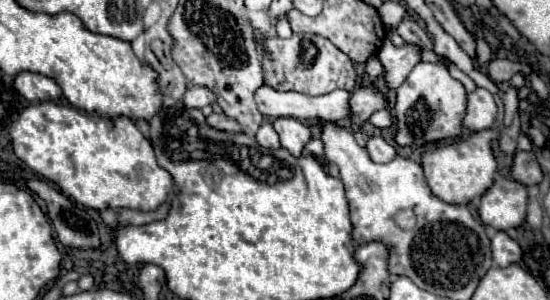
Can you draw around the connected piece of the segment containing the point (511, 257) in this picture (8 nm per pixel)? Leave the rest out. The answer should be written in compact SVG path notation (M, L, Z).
M498 230L492 236L492 260L498 266L508 266L508 264L516 264L522 256L522 250L518 246L516 240L512 240L506 232Z

